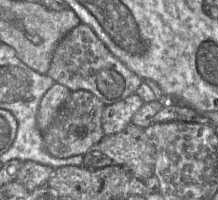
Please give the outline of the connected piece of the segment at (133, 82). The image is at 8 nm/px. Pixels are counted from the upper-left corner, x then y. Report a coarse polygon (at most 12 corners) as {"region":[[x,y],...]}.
{"region":[[82,22],[59,41],[47,74],[105,105],[143,78]]}

